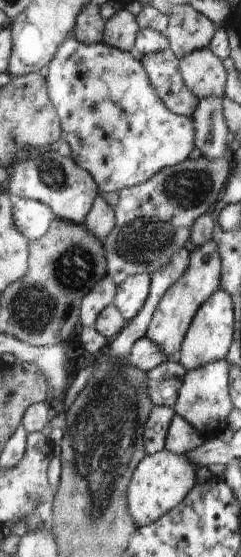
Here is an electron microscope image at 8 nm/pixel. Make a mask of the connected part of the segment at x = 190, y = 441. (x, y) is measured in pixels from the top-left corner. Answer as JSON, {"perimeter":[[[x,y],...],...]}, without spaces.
{"perimeter":[[[175,415],[170,422],[167,438],[165,439],[165,449],[175,454],[191,453],[207,438],[195,431],[181,416]]]}

